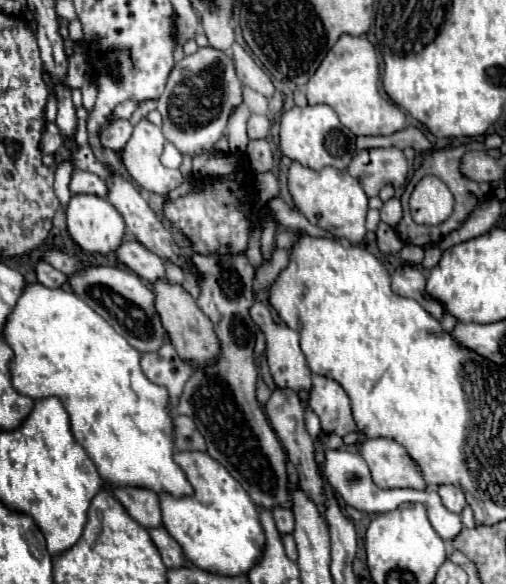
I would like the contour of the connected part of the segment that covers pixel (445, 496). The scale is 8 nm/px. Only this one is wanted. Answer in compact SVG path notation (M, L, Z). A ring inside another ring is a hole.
M440 486L438 488L438 494L442 498L442 504L454 512L454 514L462 514L462 510L466 508L466 498L464 498L464 492L456 486Z

